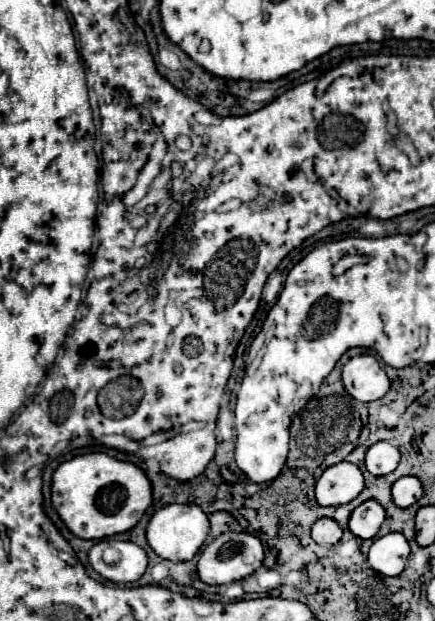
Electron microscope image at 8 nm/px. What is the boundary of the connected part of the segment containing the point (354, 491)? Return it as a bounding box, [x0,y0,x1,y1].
[315,462,363,506]

